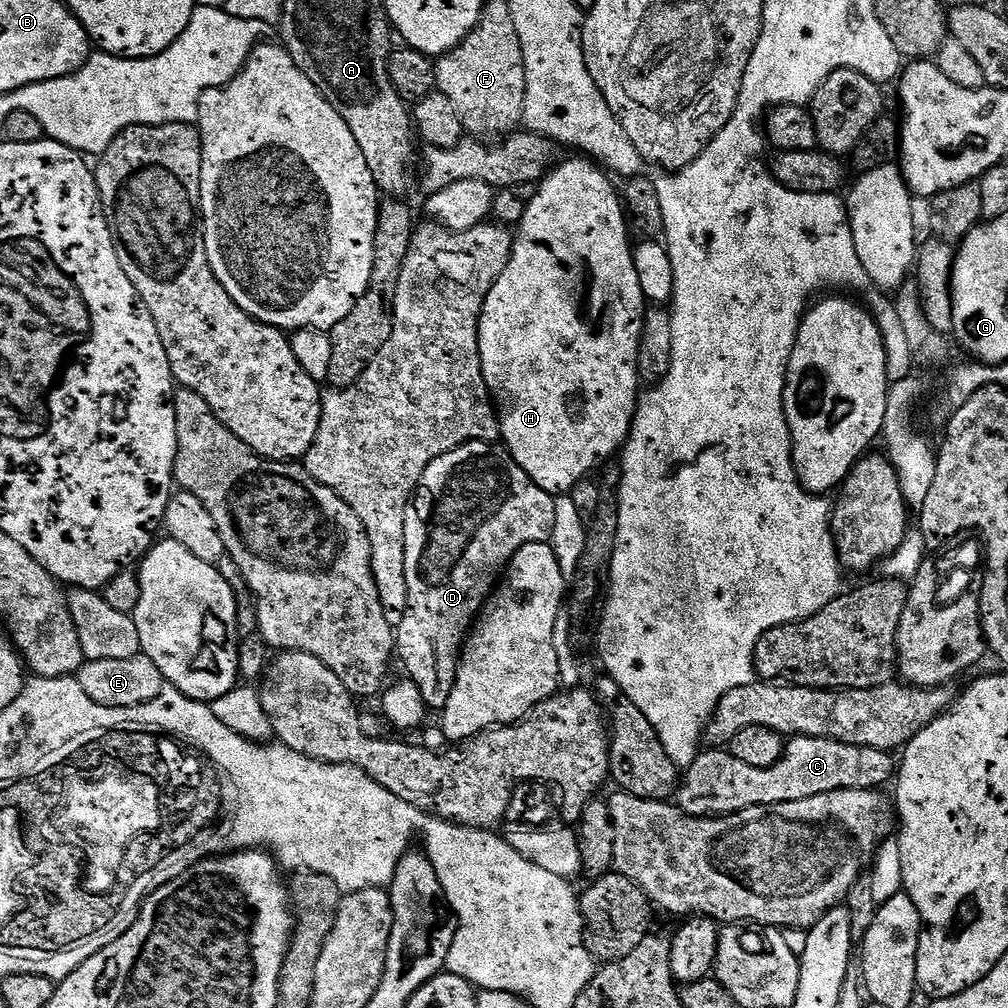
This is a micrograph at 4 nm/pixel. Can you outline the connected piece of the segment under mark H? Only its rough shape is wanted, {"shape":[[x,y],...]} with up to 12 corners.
{"shape":[[557,163],[478,326],[559,497],[621,451],[646,299],[621,193]]}

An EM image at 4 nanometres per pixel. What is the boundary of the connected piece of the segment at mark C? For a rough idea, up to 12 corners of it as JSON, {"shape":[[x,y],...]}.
{"shape":[[791,737],[768,769],[704,750],[674,800],[728,816],[830,790],[879,789],[893,753]]}

